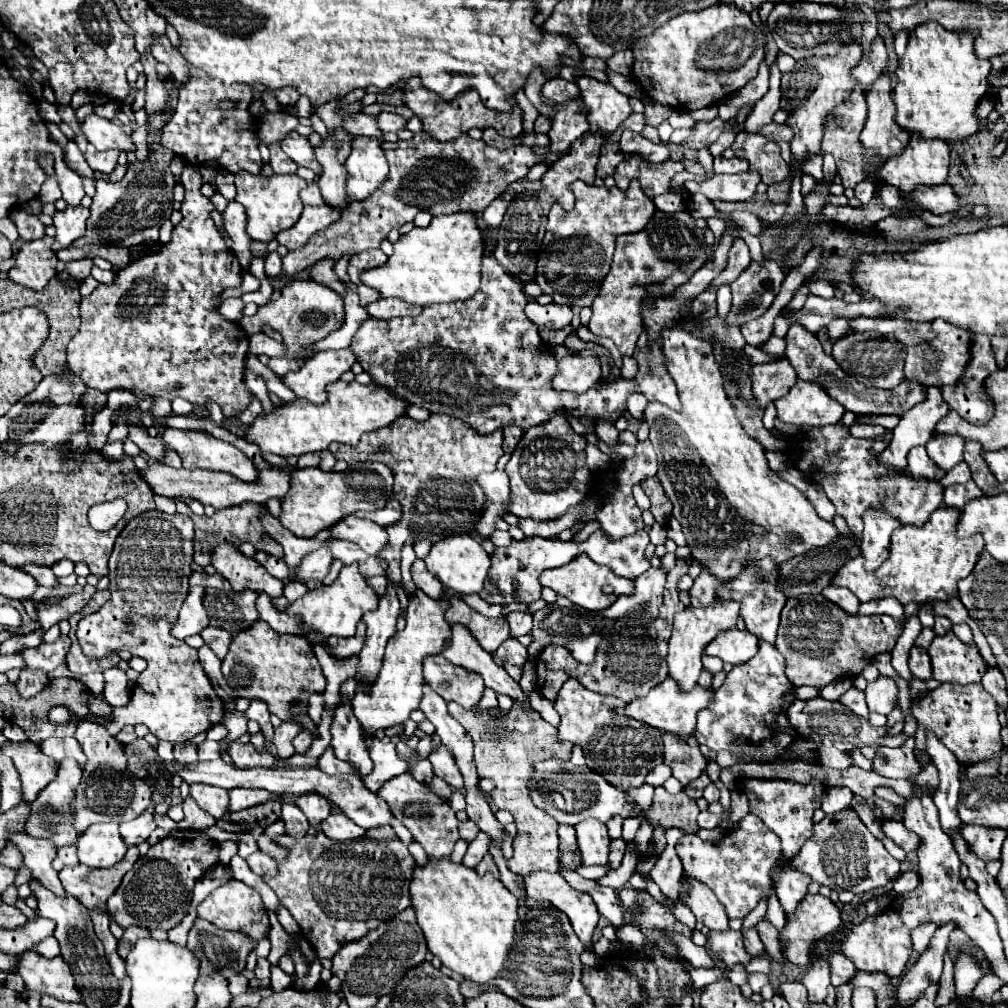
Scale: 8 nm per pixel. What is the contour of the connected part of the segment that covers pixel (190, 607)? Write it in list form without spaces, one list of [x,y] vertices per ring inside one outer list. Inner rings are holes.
[[[194,586],[190,588],[190,594],[188,598],[184,600],[182,604],[182,610],[180,610],[180,616],[172,628],[172,636],[174,638],[188,638],[192,634],[200,634],[208,624],[210,624],[210,618],[202,606],[202,596],[204,596],[204,588],[202,586]]]

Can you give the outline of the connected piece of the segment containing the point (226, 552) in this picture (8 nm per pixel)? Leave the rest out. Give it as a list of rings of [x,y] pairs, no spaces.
[[[216,546],[212,552],[212,566],[230,582],[232,590],[264,592],[270,598],[282,596],[284,582],[270,578],[270,574],[266,574],[258,562],[242,556],[236,546]]]

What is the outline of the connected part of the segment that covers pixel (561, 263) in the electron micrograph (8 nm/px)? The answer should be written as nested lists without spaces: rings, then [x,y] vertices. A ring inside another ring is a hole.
[[[632,180],[630,188],[626,192],[622,192],[618,188],[606,188],[606,186],[598,188],[598,186],[586,186],[584,182],[576,182],[576,206],[574,206],[574,210],[566,212],[558,204],[554,204],[550,210],[546,236],[548,236],[548,240],[554,240],[554,242],[568,240],[568,238],[586,238],[586,246],[574,246],[572,250],[566,250],[564,254],[552,254],[550,256],[552,268],[544,268],[548,262],[544,262],[544,254],[540,254],[536,282],[544,288],[546,294],[558,292],[562,296],[570,296],[574,284],[584,284],[590,290],[588,290],[588,294],[582,294],[582,296],[588,298],[588,306],[590,306],[592,298],[596,298],[596,294],[600,290],[602,278],[610,270],[616,236],[626,234],[626,232],[640,232],[646,226],[646,222],[652,218],[654,210],[656,210],[654,202],[648,196],[644,196],[638,180]],[[560,278],[566,280],[568,288],[556,290],[550,284],[550,282],[556,282]]]

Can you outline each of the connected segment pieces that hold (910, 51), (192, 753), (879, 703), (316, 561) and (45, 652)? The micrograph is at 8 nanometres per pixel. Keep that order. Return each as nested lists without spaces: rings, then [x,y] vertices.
[[[928,20],[918,24],[908,38],[908,46],[896,68],[896,90],[892,98],[896,102],[896,122],[920,134],[922,138],[940,140],[964,140],[980,126],[974,110],[978,100],[986,94],[986,76],[992,70],[990,60],[974,54],[974,40],[978,32],[970,30],[946,30],[942,24]]]
[[[184,742],[184,744],[174,744],[174,758],[180,762],[180,764],[192,764],[198,760],[196,756],[196,746],[190,744],[190,742]]]
[[[880,676],[876,682],[870,682],[864,692],[866,692],[866,702],[868,702],[870,712],[888,714],[892,710],[894,700],[896,700],[898,688],[892,678]]]
[[[322,546],[320,550],[312,552],[310,556],[306,556],[298,568],[298,580],[304,582],[306,578],[314,578],[314,580],[324,580],[330,572],[330,564],[332,564],[332,552],[328,546]]]
[[[60,636],[54,644],[40,644],[38,648],[26,648],[20,654],[26,660],[26,668],[44,670],[46,674],[50,674],[60,664],[64,664],[68,648],[70,648],[70,638]]]

